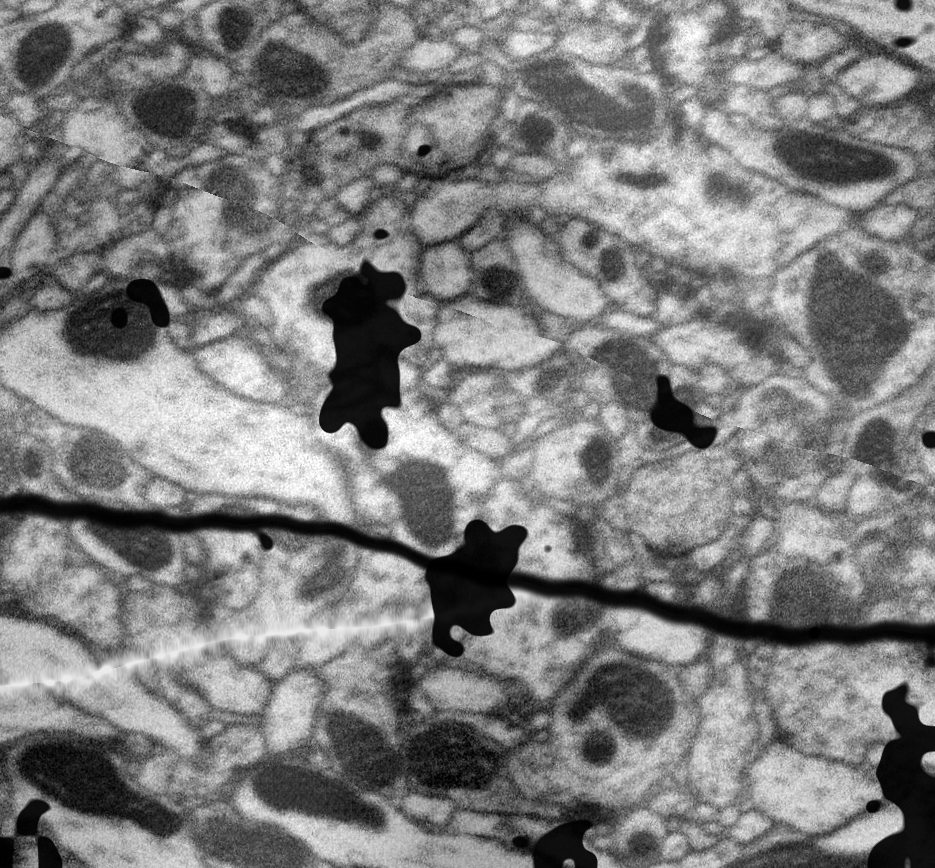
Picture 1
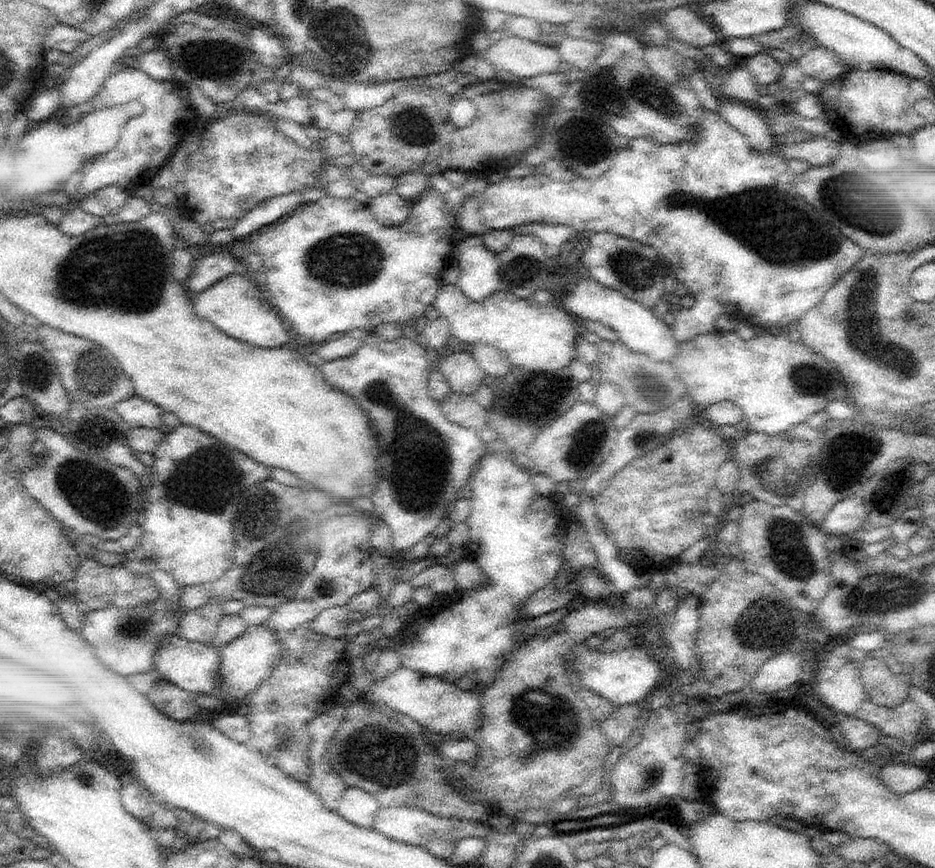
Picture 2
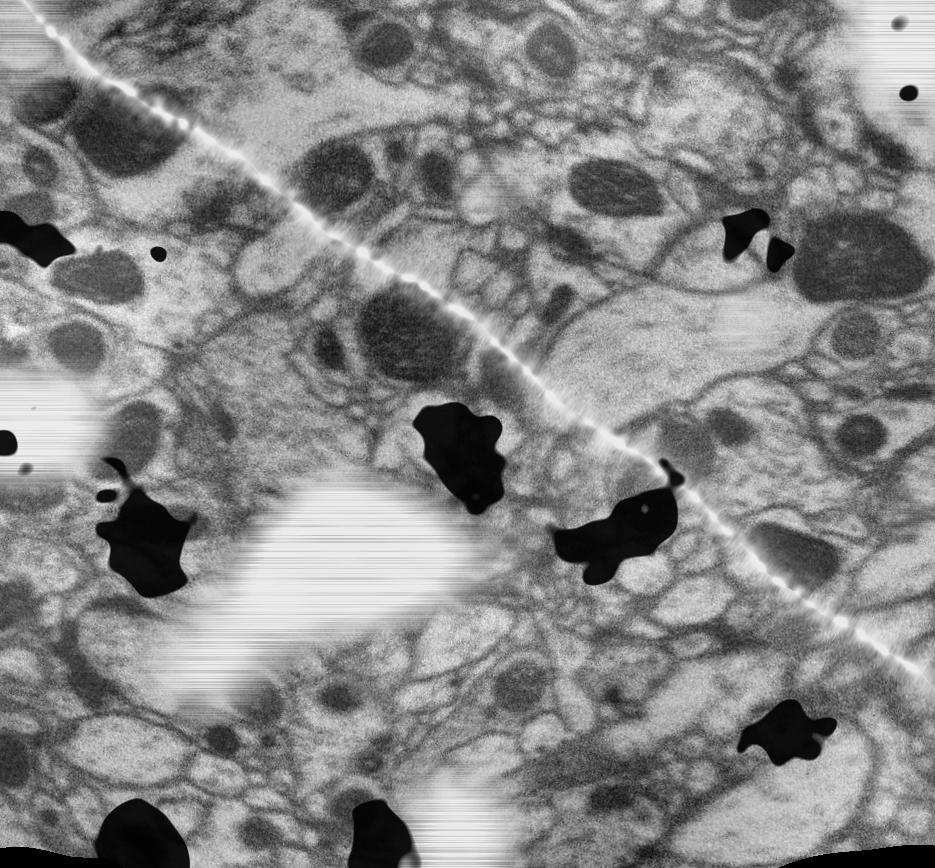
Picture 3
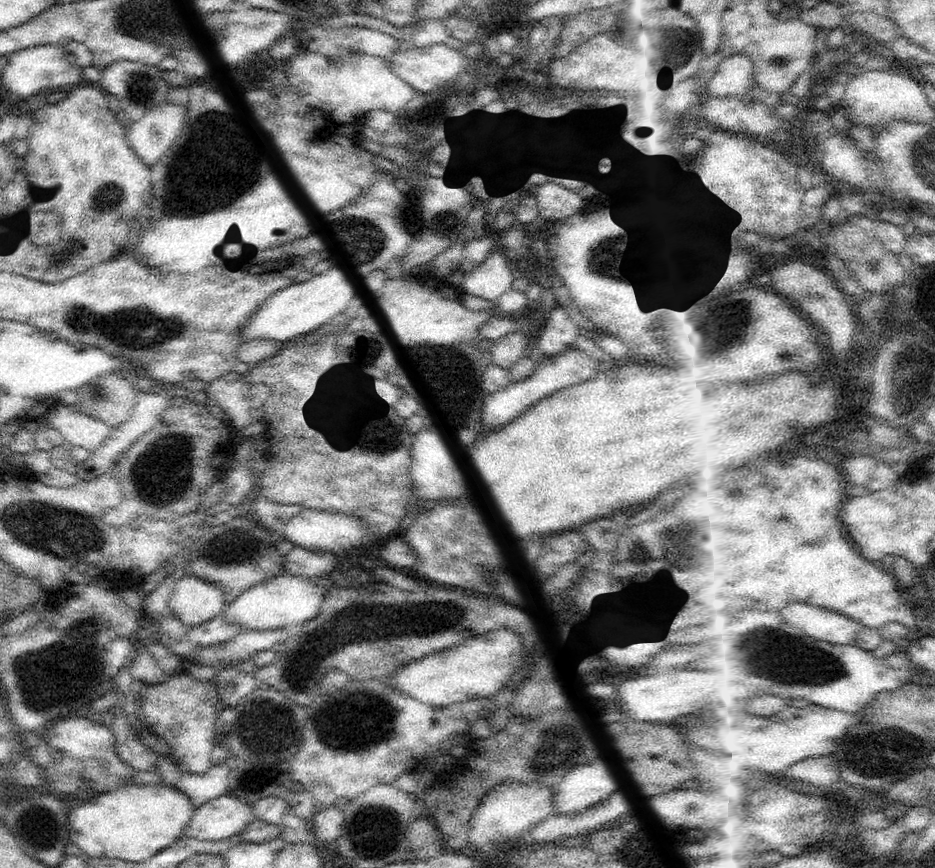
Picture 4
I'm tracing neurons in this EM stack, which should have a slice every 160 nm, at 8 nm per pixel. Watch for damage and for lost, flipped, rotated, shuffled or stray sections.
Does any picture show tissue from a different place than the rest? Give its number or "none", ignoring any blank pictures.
none

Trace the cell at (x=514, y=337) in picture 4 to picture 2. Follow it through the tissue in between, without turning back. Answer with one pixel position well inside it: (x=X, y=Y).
(x=465, y=376)

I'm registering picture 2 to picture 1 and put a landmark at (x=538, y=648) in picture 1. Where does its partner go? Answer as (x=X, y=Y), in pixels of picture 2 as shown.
(x=471, y=664)

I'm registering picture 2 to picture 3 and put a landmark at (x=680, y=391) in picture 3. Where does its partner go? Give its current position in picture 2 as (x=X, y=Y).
(x=259, y=456)

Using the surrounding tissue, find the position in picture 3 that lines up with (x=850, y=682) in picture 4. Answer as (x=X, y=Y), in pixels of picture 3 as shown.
(x=841, y=577)

